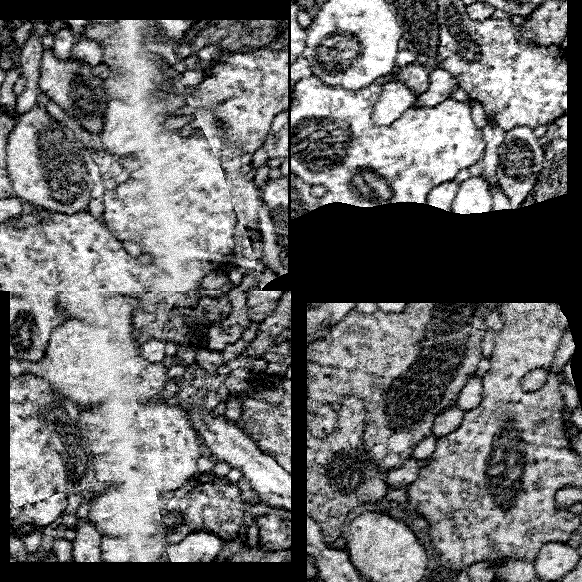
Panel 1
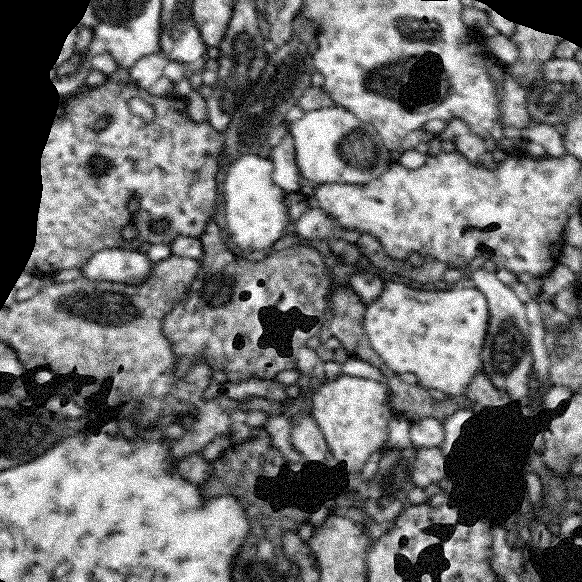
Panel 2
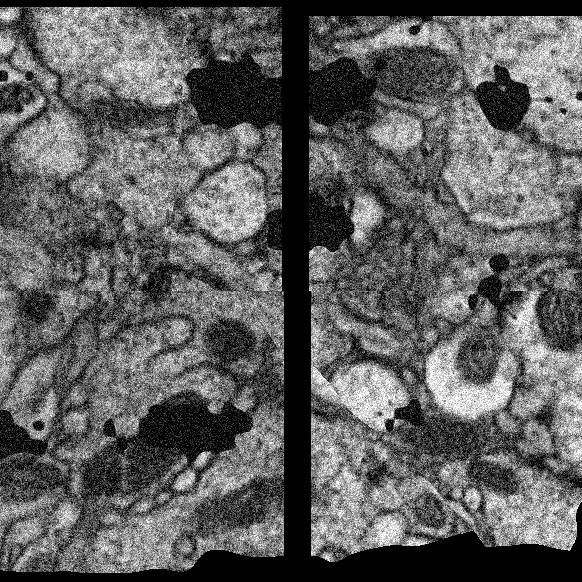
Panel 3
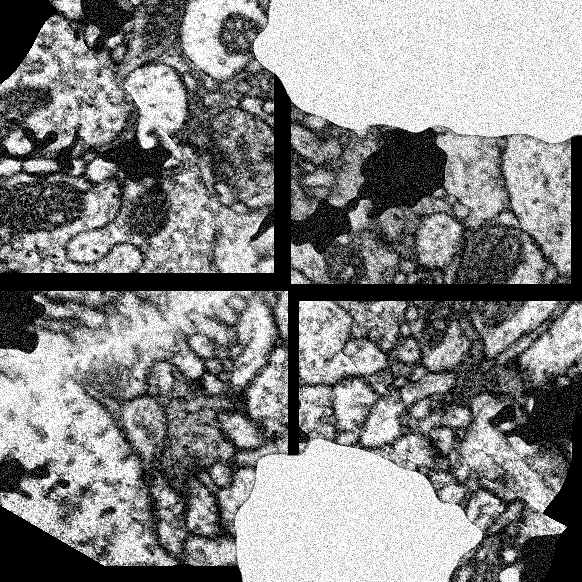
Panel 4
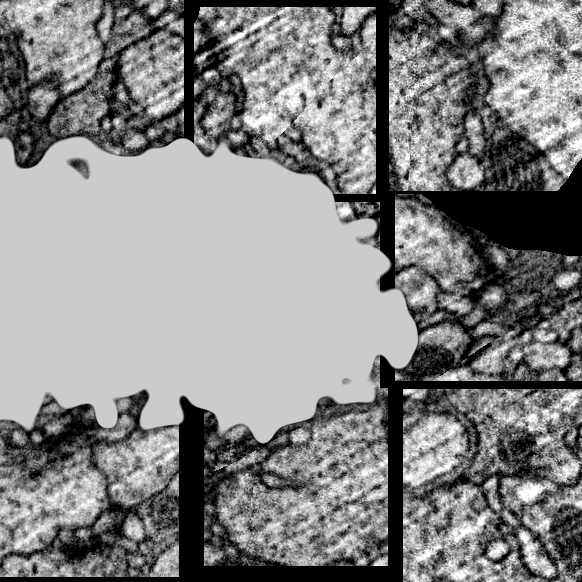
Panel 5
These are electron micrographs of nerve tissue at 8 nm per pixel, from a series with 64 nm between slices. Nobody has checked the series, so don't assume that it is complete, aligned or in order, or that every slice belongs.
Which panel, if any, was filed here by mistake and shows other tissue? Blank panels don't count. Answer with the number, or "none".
none

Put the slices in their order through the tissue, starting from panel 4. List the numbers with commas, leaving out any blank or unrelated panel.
4, 3, 1, 5, 2

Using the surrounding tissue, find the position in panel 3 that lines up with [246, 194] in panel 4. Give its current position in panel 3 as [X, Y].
[345, 290]

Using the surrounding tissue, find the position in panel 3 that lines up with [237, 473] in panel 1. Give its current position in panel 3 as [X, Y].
[268, 275]

